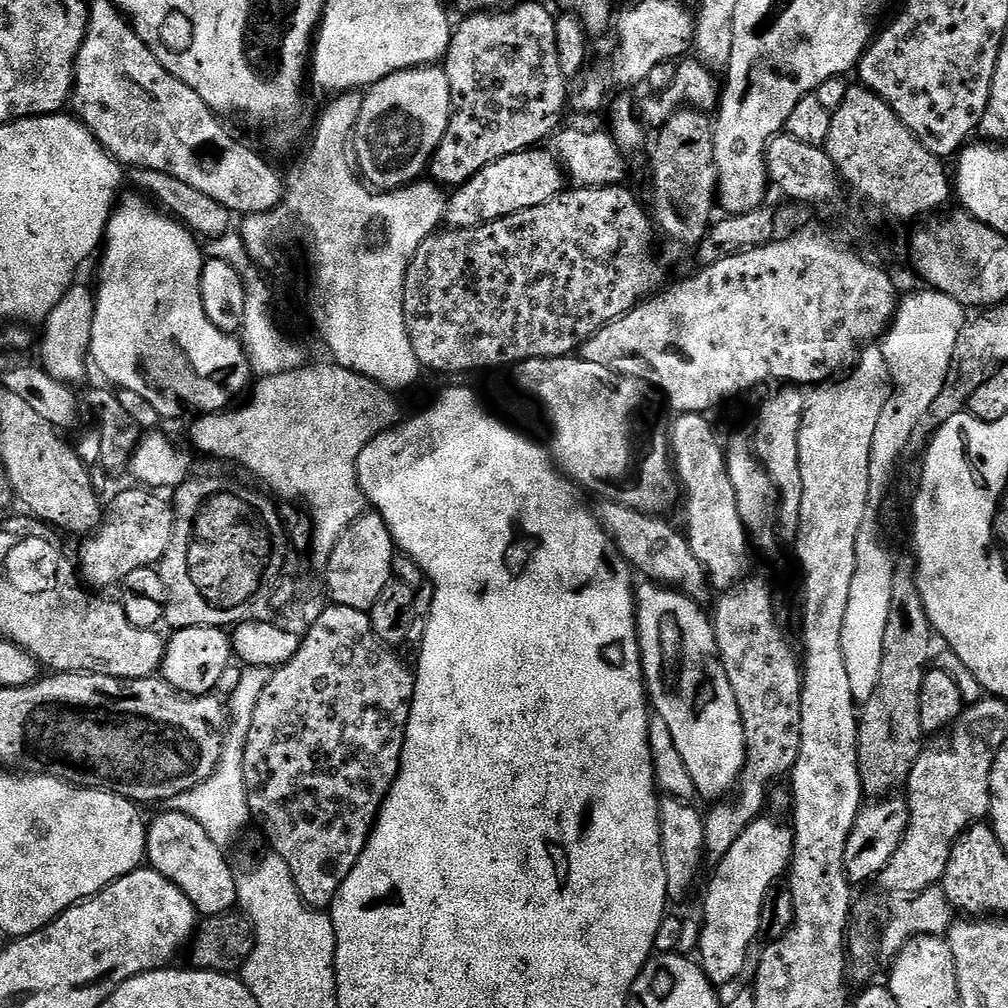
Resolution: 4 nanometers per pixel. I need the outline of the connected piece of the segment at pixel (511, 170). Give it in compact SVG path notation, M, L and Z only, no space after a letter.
M529 150L510 154L474 174L448 197L446 224L449 229L481 228L495 220L550 202L566 188L566 176L551 151Z

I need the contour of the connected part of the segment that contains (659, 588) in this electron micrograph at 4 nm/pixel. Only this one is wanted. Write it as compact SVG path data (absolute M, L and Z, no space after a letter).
M653 581L642 583L634 592L636 633L651 707L670 730L697 793L721 799L739 783L745 766L745 732L737 698L717 654L711 619L693 597Z

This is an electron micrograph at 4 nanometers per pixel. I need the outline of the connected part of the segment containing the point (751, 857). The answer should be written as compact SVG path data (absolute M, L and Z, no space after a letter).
M757 818L751 824L746 826L746 830L742 830L742 834L734 842L734 846L730 846L730 850L723 858L715 865L716 877L708 884L708 893L704 896L704 918L702 917L702 951L704 950L704 957L699 957L698 963L703 969L708 980L714 986L721 986L720 984L728 984L740 971L744 968L744 963L748 960L748 951L752 948L752 943L757 943L760 935L760 919L762 918L762 902L766 898L766 890L770 890L772 885L777 883L787 873L792 863L792 838L794 835L793 829L787 823L779 824L776 820L764 820L765 818Z

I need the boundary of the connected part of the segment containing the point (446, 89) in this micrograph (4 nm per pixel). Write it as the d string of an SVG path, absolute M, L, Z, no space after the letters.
M443 67L408 68L405 72L395 72L385 80L379 80L378 83L373 84L363 93L356 127L352 129L350 137L354 164L363 183L377 193L392 194L395 193L392 192L395 188L404 188L407 184L414 183L420 175L423 177L432 162L434 150L438 150L446 134L446 126L450 126L451 113L450 82L446 78Z

